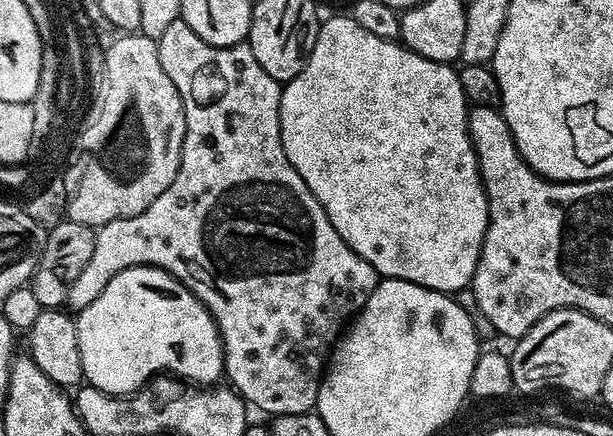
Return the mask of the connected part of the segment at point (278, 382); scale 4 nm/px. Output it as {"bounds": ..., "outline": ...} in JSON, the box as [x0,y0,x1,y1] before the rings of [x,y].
{"bounds":[68,20,380,416],"outline":[[[181,20],[171,24],[165,30],[164,36],[160,36],[156,41],[160,52],[160,64],[164,68],[164,72],[168,72],[168,80],[172,80],[172,84],[176,84],[176,92],[180,92],[180,100],[184,104],[186,135],[182,145],[180,168],[176,172],[176,180],[172,180],[172,184],[168,184],[168,188],[164,188],[164,192],[160,192],[160,196],[156,196],[156,200],[152,200],[152,204],[148,204],[148,208],[144,212],[140,212],[136,216],[112,220],[108,224],[97,227],[92,257],[89,258],[88,264],[84,264],[84,272],[80,272],[80,276],[76,276],[76,280],[72,280],[68,299],[69,309],[81,312],[84,308],[88,308],[88,304],[92,304],[92,300],[96,300],[96,296],[100,296],[100,292],[104,292],[104,288],[108,288],[112,276],[116,276],[128,268],[133,266],[160,268],[171,274],[176,280],[180,280],[180,284],[187,286],[214,317],[214,322],[222,337],[225,377],[227,379],[230,377],[229,385],[242,395],[245,402],[253,409],[255,406],[256,409],[270,414],[269,416],[309,414],[317,407],[318,389],[322,383],[322,375],[340,335],[347,329],[351,319],[361,310],[362,305],[368,300],[368,296],[372,296],[372,292],[378,287],[380,275],[374,271],[372,264],[368,264],[368,260],[364,260],[356,252],[352,252],[352,248],[348,248],[348,244],[344,244],[340,232],[336,232],[336,228],[332,228],[332,220],[328,220],[324,208],[320,208],[320,204],[316,200],[316,196],[312,196],[308,184],[304,184],[304,180],[300,180],[300,172],[296,172],[296,168],[292,168],[292,164],[288,164],[288,156],[284,156],[282,129],[280,128],[282,86],[272,76],[268,76],[268,72],[264,72],[264,68],[260,68],[256,56],[252,56],[252,48],[249,44],[213,46],[200,40],[200,36],[196,36],[196,32],[192,32],[192,28],[188,28],[188,24]]]}

